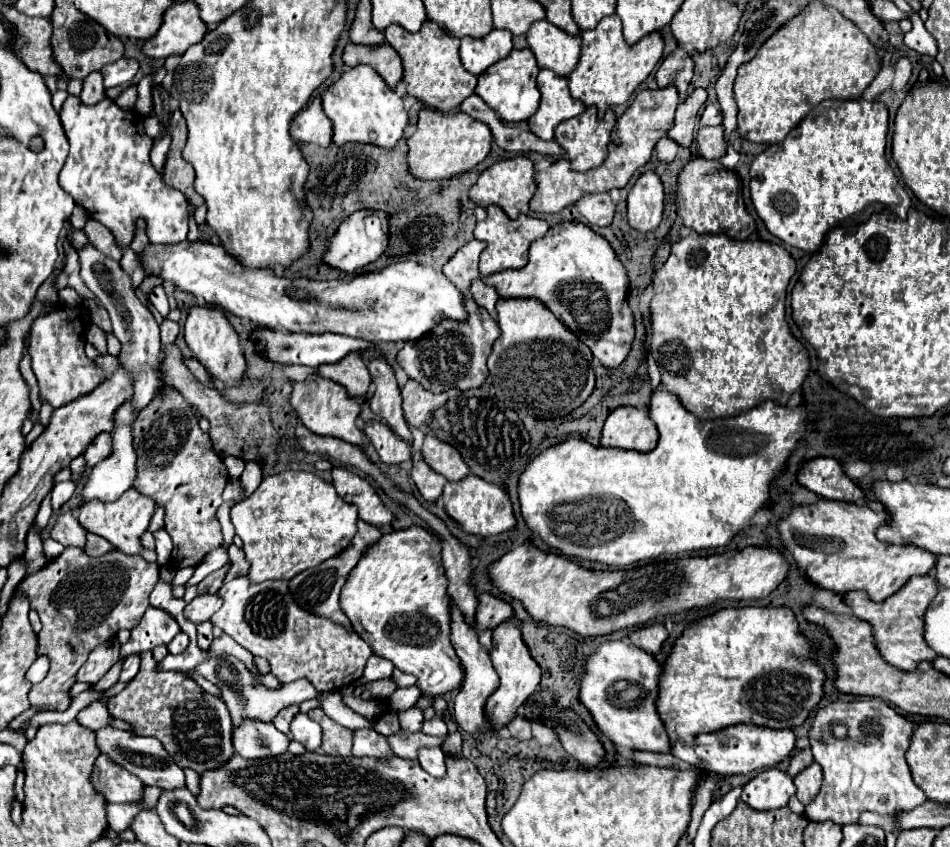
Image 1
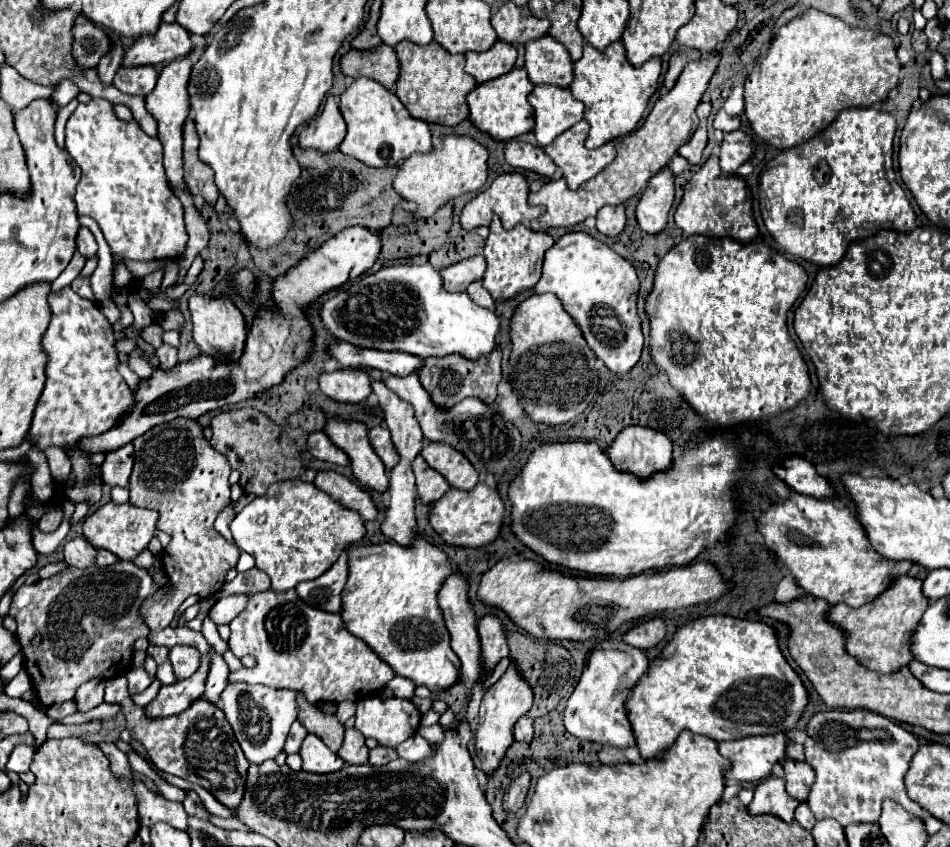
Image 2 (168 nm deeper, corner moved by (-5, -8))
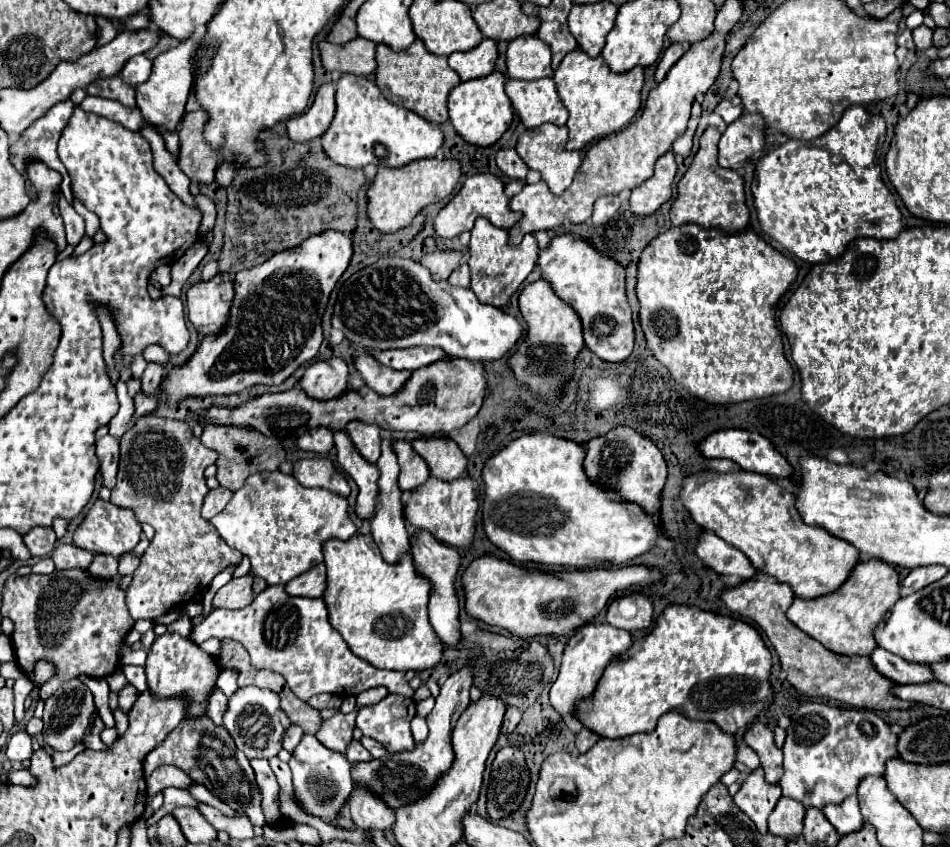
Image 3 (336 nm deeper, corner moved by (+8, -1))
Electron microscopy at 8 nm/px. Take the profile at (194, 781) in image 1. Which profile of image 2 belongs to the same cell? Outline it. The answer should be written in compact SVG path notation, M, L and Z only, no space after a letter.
M211 815L209 821L214 825L224 829L224 830L241 830L241 831L251 831L245 824L239 821L235 817L223 819L217 816Z

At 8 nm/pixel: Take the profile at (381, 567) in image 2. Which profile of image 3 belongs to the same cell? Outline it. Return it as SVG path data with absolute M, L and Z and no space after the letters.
M352 535L348 541L328 539L322 549L324 549L324 565L328 569L328 583L326 583L326 591L322 599L328 607L330 625L342 635L350 651L378 669L424 671L424 669L436 667L442 657L444 643L440 641L440 637L436 635L436 631L432 629L428 621L426 607L428 607L430 585L428 585L428 579L416 573L412 555L406 555L396 565L388 565L386 561L382 561L382 555L370 535Z

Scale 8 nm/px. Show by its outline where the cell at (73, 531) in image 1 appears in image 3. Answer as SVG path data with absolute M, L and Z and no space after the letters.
M58 545L52 551L52 561L56 563L56 569L88 569L94 559L94 553L84 551L76 545Z

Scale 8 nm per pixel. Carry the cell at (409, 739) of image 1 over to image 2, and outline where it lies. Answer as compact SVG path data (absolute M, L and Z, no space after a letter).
M377 746L377 748L373 748L373 750L369 752L369 764L371 764L371 766L383 766L383 764L387 764L389 760L397 760L397 758L399 758L399 756L397 756L395 748Z

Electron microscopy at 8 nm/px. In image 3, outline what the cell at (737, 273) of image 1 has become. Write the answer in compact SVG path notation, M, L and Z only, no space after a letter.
M692 223L672 227L652 239L638 261L636 295L648 349L668 367L676 383L708 403L738 403L786 393L792 387L794 369L784 357L774 307L796 281L796 275L794 261L776 251L750 227L740 233L704 229Z

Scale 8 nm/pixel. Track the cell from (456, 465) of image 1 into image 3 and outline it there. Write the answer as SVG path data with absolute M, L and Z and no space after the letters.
M446 435L420 437L412 441L414 451L428 463L430 475L442 481L452 481L466 471L466 457L462 449Z

